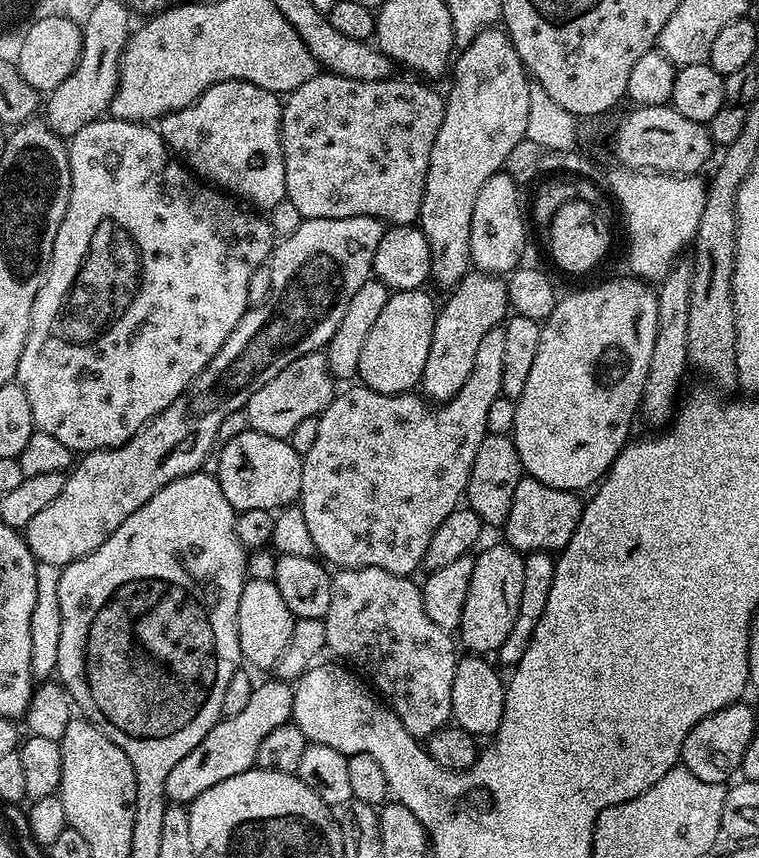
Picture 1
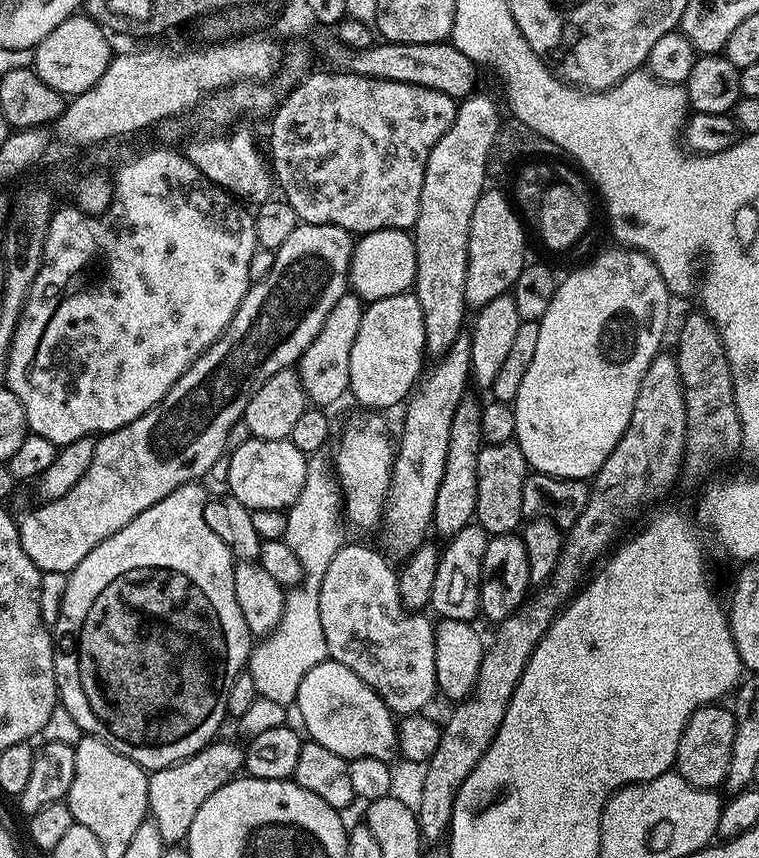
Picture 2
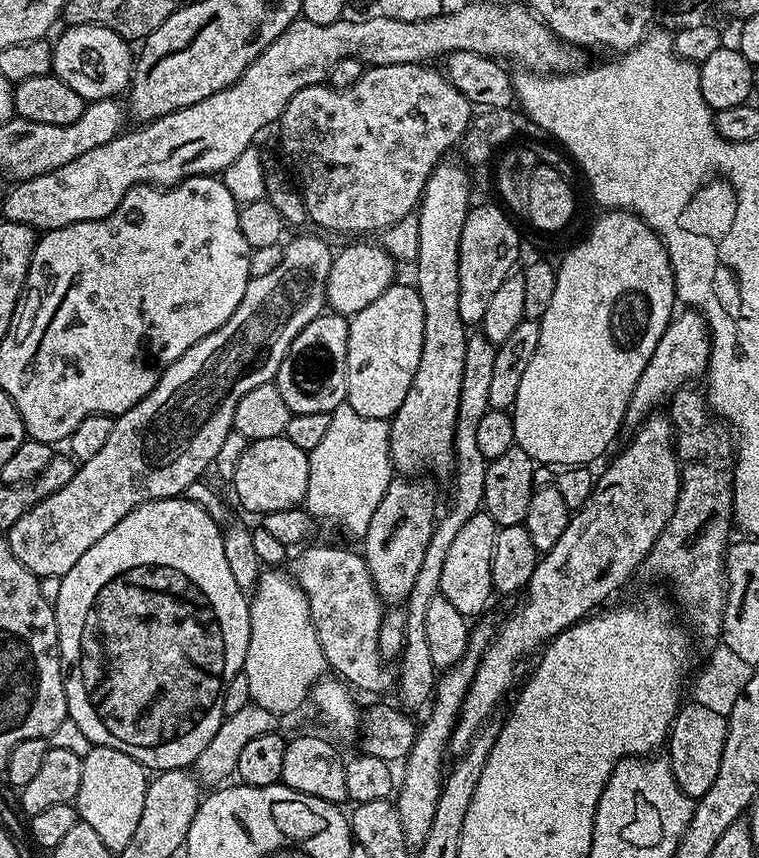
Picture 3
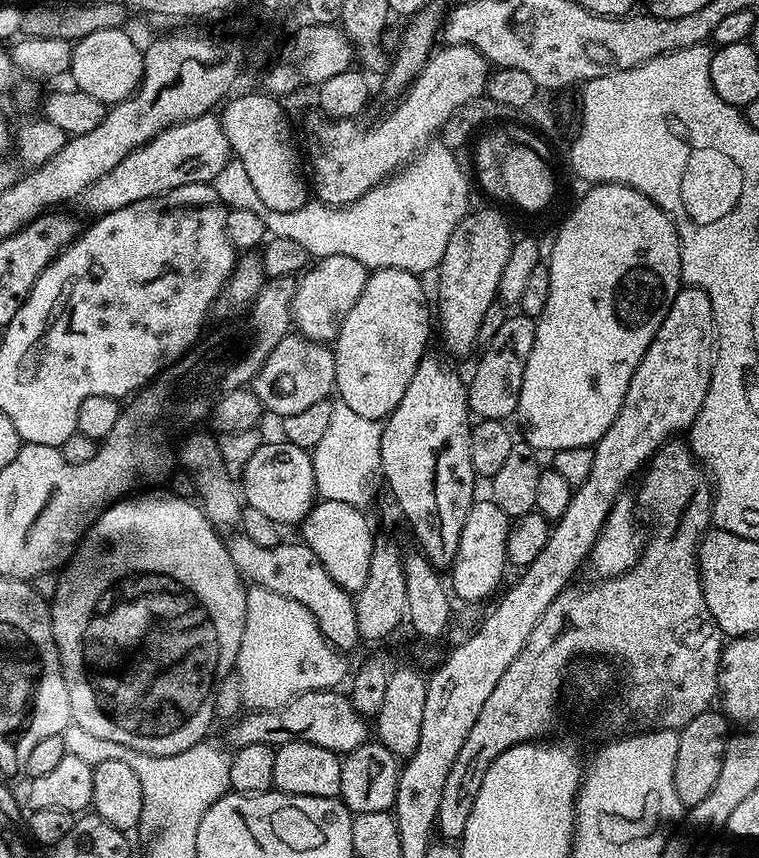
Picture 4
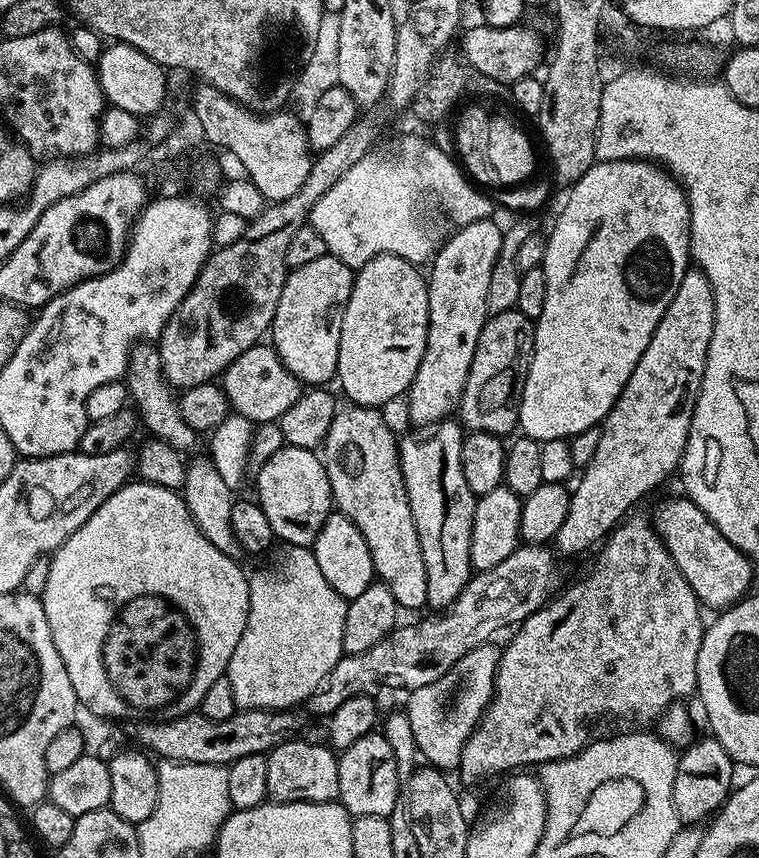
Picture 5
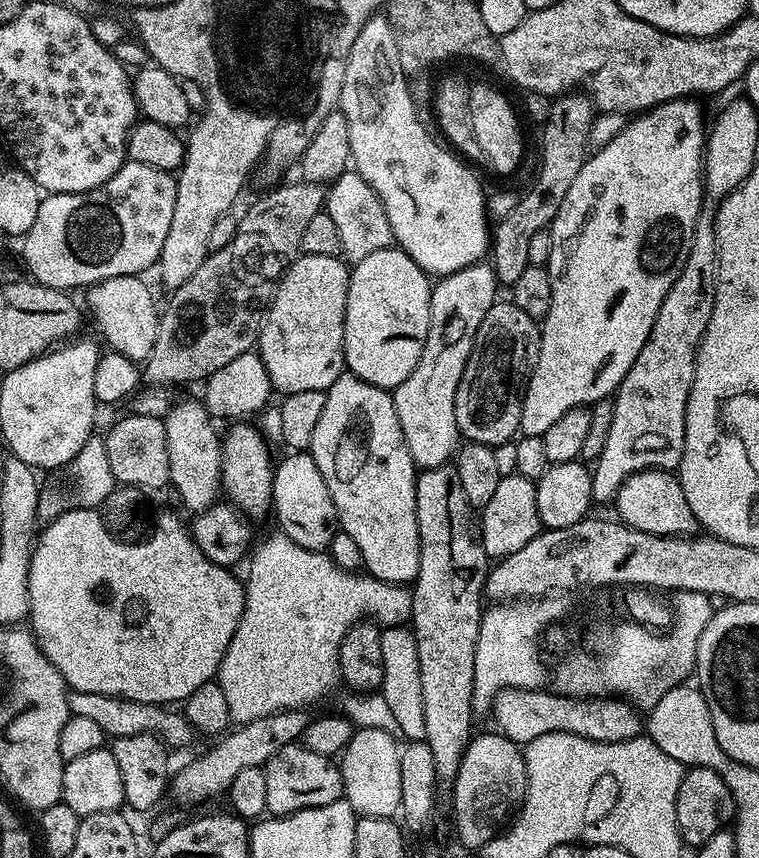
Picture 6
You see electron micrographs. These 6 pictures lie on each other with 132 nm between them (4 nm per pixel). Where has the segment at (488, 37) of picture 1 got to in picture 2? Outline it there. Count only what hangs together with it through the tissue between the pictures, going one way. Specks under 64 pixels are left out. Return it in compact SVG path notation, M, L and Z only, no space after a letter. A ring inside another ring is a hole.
M469 94L457 103L456 117L446 134L438 138L426 162L426 178L422 182L418 218L414 225L418 258L414 294L422 306L424 343L429 353L445 351L461 329L466 309L464 291L470 218L474 218L474 206L486 191L484 179L490 176L488 160L501 127L495 102L488 96Z

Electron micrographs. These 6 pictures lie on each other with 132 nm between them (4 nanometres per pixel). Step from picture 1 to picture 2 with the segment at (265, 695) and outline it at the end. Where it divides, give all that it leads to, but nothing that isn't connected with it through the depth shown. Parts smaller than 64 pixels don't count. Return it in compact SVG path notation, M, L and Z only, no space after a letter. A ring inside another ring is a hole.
M213 739L211 744L198 750L190 758L179 760L169 768L151 773L148 777L148 811L158 826L165 842L180 842L187 837L190 822L198 814L202 802L222 786L241 775L244 766L244 748L232 740Z

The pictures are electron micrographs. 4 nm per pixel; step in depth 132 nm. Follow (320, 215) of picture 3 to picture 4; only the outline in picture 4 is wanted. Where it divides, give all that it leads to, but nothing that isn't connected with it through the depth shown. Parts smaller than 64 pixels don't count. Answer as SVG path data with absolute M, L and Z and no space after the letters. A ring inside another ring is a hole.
M468 44L440 46L407 92L393 103L396 105L392 112L386 113L376 125L356 124L360 122L355 119L332 120L323 114L306 117L304 144L312 163L310 188L315 199L334 208L353 204L375 184L399 172L439 137L448 115L484 95L489 75L488 59Z

